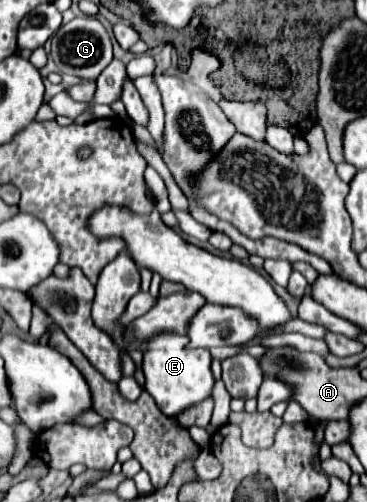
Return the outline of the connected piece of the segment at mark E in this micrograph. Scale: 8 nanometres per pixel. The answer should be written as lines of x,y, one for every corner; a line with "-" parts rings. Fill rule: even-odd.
158,332
144,344
144,362
142,372
146,372
144,388
156,400
160,412
166,416
174,416
184,408
206,400
212,394
212,370
210,370
210,352
204,348
188,348
182,346
182,340
188,336
180,336
176,332

